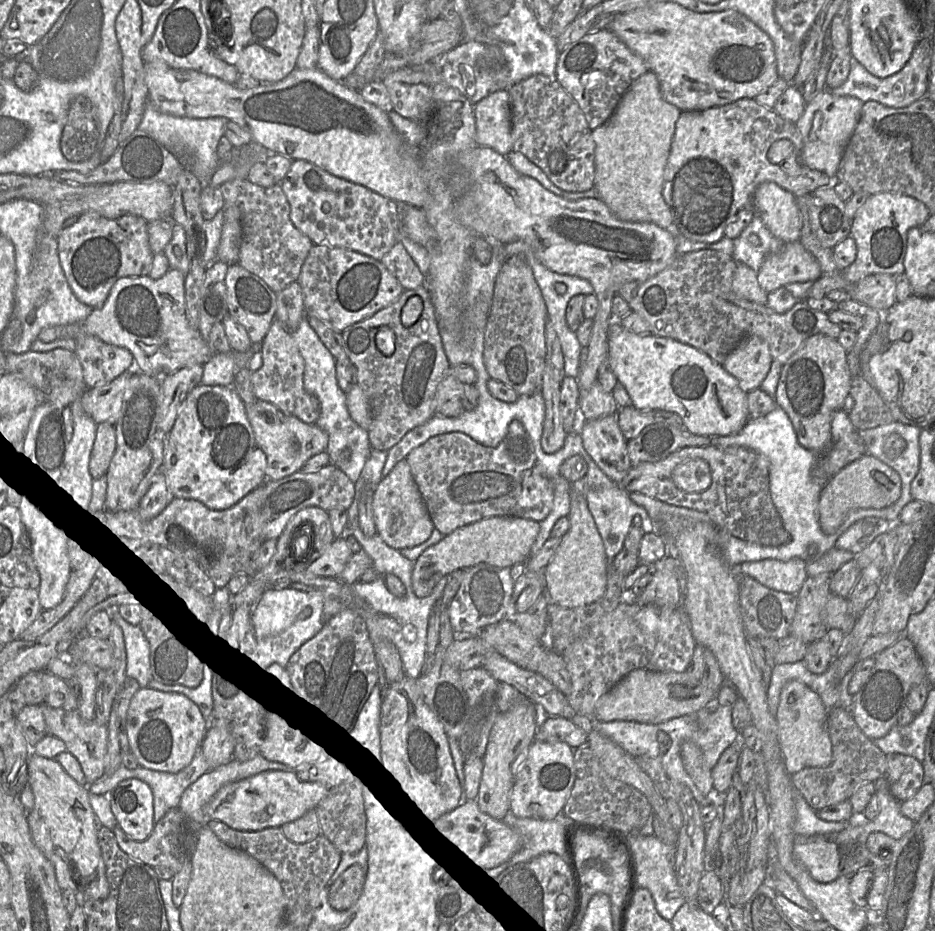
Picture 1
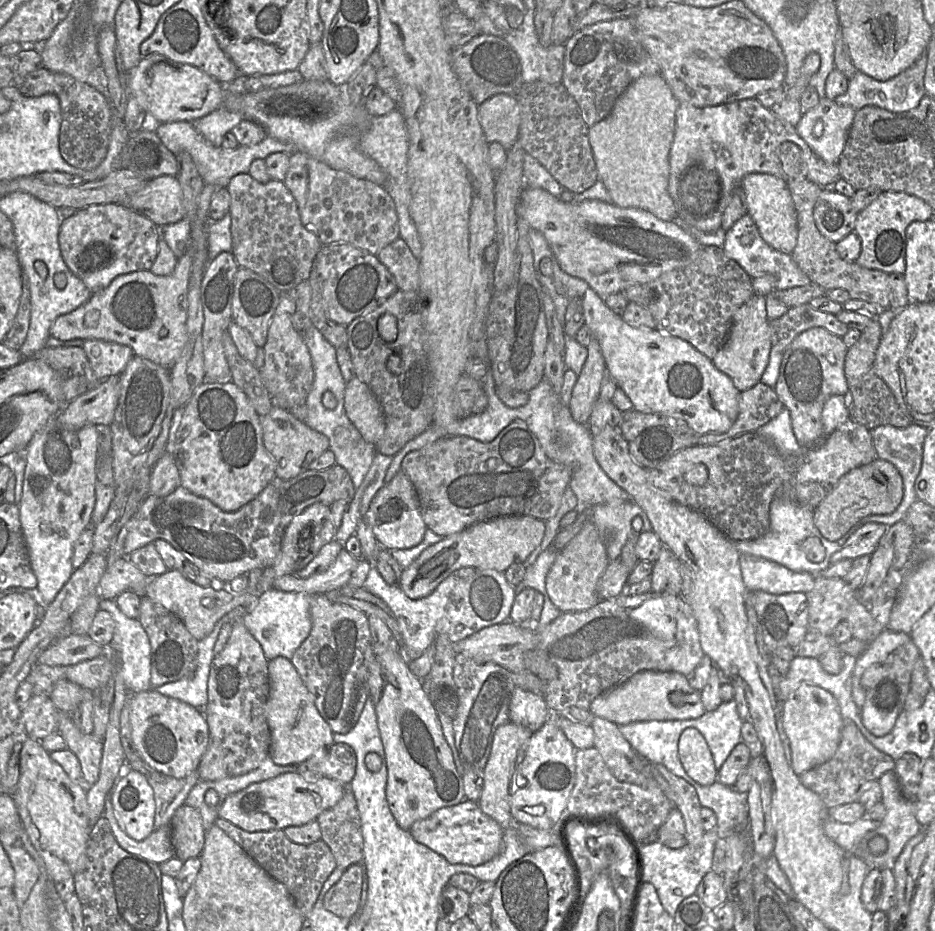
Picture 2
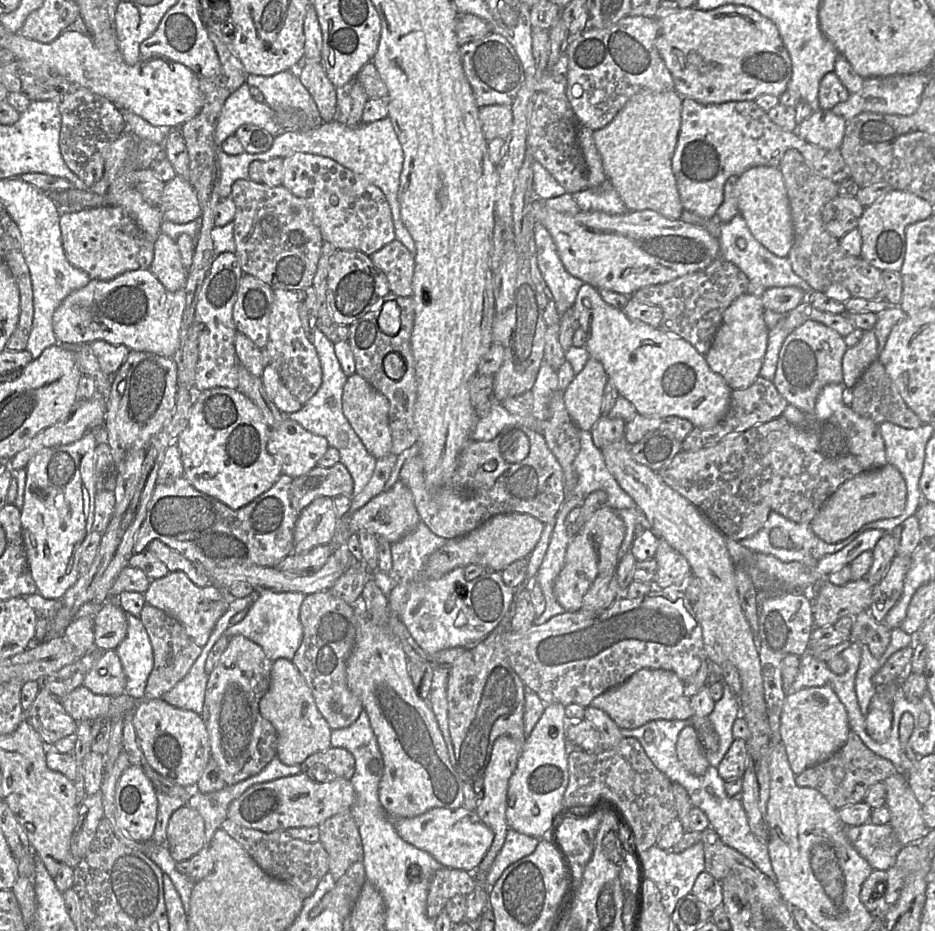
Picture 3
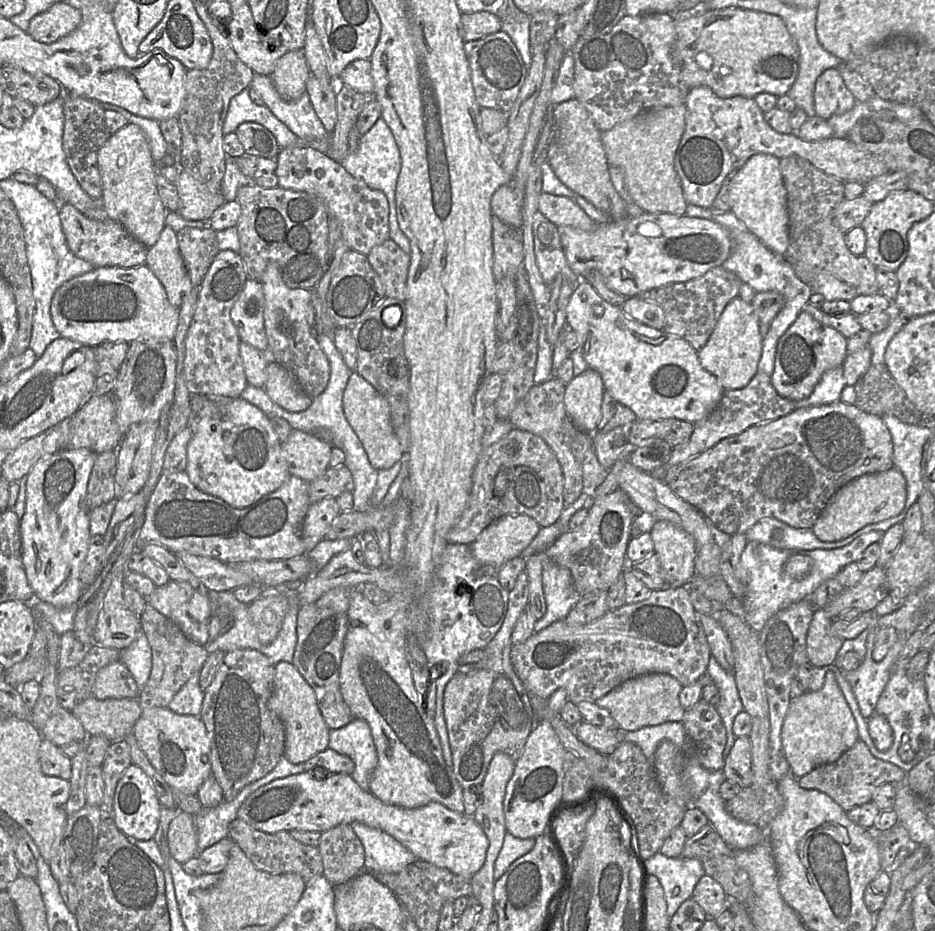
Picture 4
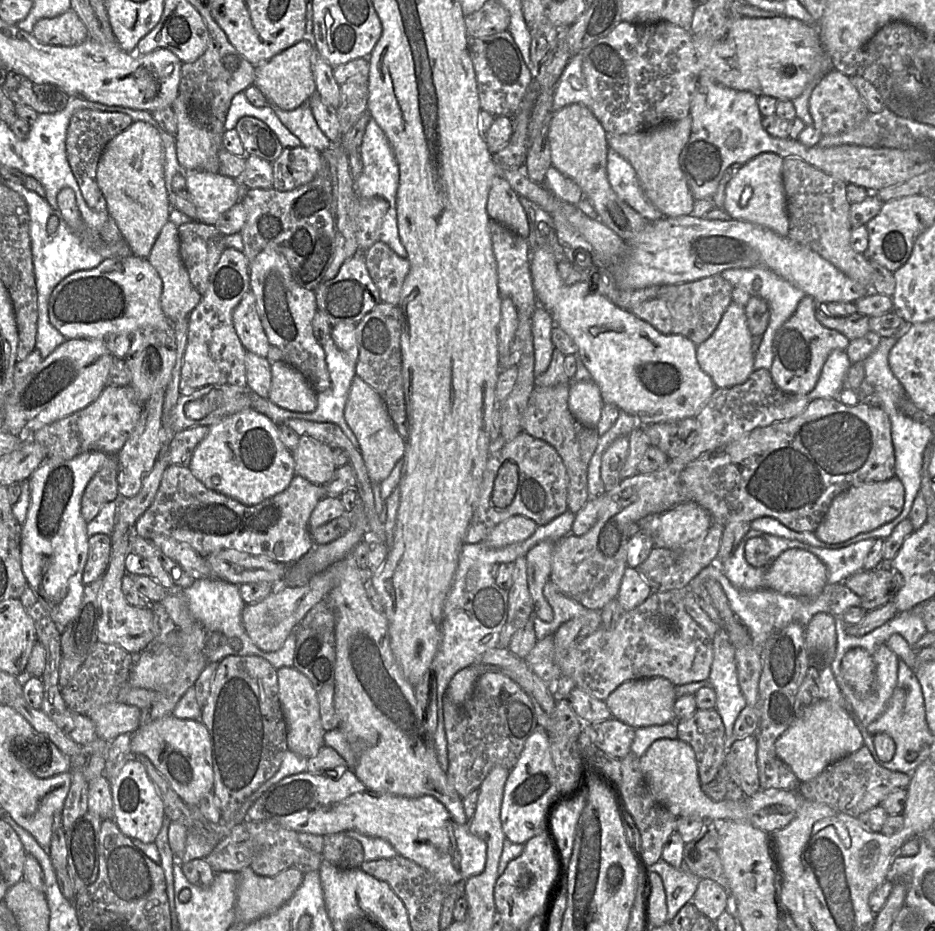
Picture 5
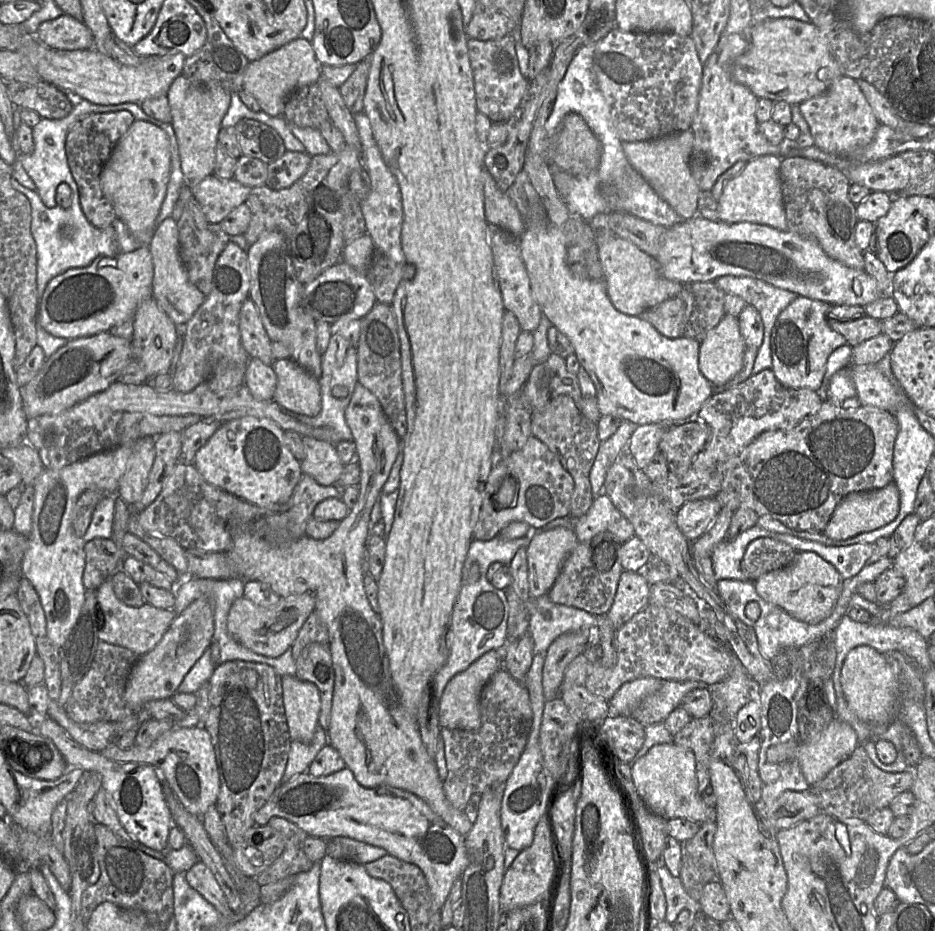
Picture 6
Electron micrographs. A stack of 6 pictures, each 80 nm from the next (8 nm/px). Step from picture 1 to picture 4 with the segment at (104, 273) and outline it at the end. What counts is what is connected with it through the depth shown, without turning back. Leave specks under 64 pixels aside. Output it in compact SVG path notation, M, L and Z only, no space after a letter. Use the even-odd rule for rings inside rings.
M69 203L62 206L59 215L70 251L76 257L91 263L94 268L109 266L133 268L146 264L148 248L117 221L110 218L104 221L90 219Z

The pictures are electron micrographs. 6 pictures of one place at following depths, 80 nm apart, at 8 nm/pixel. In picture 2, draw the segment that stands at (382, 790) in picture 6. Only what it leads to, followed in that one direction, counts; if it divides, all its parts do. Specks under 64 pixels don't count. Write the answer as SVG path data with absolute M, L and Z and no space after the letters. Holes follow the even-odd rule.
M283 773L229 795L219 810L219 817L249 832L301 826L317 820L321 812L335 806L342 798L346 785L326 777L309 783L298 773ZM467 799L416 821L409 832L415 841L443 856L449 863L469 866L482 865L499 854L504 836L500 825L482 812L478 802Z

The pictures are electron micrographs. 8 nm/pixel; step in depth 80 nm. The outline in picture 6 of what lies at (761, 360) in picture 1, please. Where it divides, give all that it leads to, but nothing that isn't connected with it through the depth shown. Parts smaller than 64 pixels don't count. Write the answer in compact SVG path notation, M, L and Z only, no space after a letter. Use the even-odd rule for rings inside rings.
M724 314L719 324L708 332L699 348L699 370L714 387L721 387L737 375L743 366L747 346L740 333L738 317Z

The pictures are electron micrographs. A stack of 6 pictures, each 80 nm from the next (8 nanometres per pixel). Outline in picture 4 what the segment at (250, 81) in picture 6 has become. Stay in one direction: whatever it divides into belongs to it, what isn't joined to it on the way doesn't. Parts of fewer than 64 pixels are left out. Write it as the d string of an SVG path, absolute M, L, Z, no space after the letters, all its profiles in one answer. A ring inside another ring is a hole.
M303 48L282 55L276 61L270 78L281 98L296 101L307 92L306 84L310 75Z

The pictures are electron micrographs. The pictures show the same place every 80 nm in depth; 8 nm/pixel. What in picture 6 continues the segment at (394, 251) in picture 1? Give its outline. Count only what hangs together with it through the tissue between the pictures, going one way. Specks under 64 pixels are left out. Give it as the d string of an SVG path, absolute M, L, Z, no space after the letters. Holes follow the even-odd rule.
M379 251L374 254L367 271L376 301L388 305L391 305L400 281L412 279L414 275L414 265L396 263Z

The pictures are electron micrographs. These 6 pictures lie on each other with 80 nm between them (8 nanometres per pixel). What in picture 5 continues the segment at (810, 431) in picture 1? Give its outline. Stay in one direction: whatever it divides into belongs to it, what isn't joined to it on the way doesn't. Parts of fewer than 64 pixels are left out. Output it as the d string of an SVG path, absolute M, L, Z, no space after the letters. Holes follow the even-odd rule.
M806 295L774 336L770 373L774 383L784 392L809 394L815 388L829 354L834 350L846 350L849 345L850 340L845 335L823 326L817 320L817 308L814 298Z

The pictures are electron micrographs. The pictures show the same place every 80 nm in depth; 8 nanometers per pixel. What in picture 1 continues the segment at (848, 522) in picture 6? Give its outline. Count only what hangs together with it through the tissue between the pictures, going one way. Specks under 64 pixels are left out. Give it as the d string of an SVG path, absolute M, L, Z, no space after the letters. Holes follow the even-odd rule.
M865 454L845 466L825 485L818 505L820 527L825 534L833 534L842 525L850 510L889 507L900 498L901 490L900 475L878 458Z

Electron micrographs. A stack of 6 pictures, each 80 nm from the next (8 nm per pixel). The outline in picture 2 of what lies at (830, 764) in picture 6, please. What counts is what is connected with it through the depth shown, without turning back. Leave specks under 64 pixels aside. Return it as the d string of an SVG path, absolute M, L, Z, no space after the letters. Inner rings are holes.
M801 683L782 703L782 724L789 740L791 767L795 774L830 760L838 749L844 719L835 697L814 684Z

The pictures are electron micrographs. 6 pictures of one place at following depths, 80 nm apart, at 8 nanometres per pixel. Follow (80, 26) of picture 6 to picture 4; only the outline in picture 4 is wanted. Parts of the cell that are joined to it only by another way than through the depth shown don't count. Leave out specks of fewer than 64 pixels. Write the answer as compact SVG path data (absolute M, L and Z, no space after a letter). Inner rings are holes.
M57 2L31 19L27 33L38 42L50 44L73 32L80 22L76 5Z

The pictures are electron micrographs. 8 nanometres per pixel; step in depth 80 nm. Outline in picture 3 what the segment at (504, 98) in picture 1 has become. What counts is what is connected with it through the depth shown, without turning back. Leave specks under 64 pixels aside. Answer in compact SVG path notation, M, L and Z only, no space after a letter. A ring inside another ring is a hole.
M487 105L479 108L479 118L487 141L494 138L506 140L513 126L512 106Z

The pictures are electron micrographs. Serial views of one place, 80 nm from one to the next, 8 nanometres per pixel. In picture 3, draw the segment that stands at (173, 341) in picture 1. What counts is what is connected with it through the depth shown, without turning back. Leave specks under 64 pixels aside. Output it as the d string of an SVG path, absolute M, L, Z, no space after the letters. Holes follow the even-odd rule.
M149 269L127 271L107 281L91 279L85 287L69 294L53 314L53 330L58 343L89 345L102 340L112 345L125 345L132 351L173 358L181 344L185 303L185 289L168 291Z

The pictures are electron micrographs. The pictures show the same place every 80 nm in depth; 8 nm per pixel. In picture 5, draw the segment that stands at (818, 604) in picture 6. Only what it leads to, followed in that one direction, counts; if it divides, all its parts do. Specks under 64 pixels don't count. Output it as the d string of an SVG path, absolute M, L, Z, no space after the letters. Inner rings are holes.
M792 549L783 552L765 575L767 589L797 597L815 597L827 585L827 568L814 554Z

